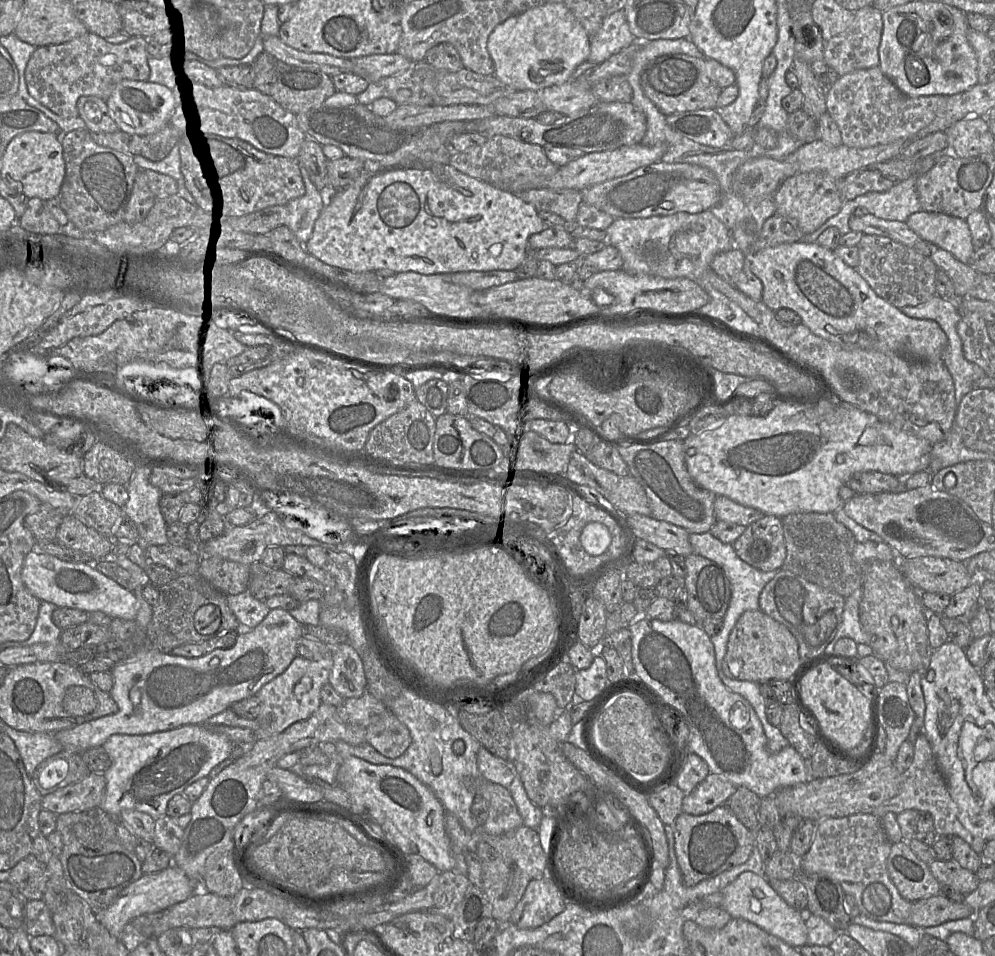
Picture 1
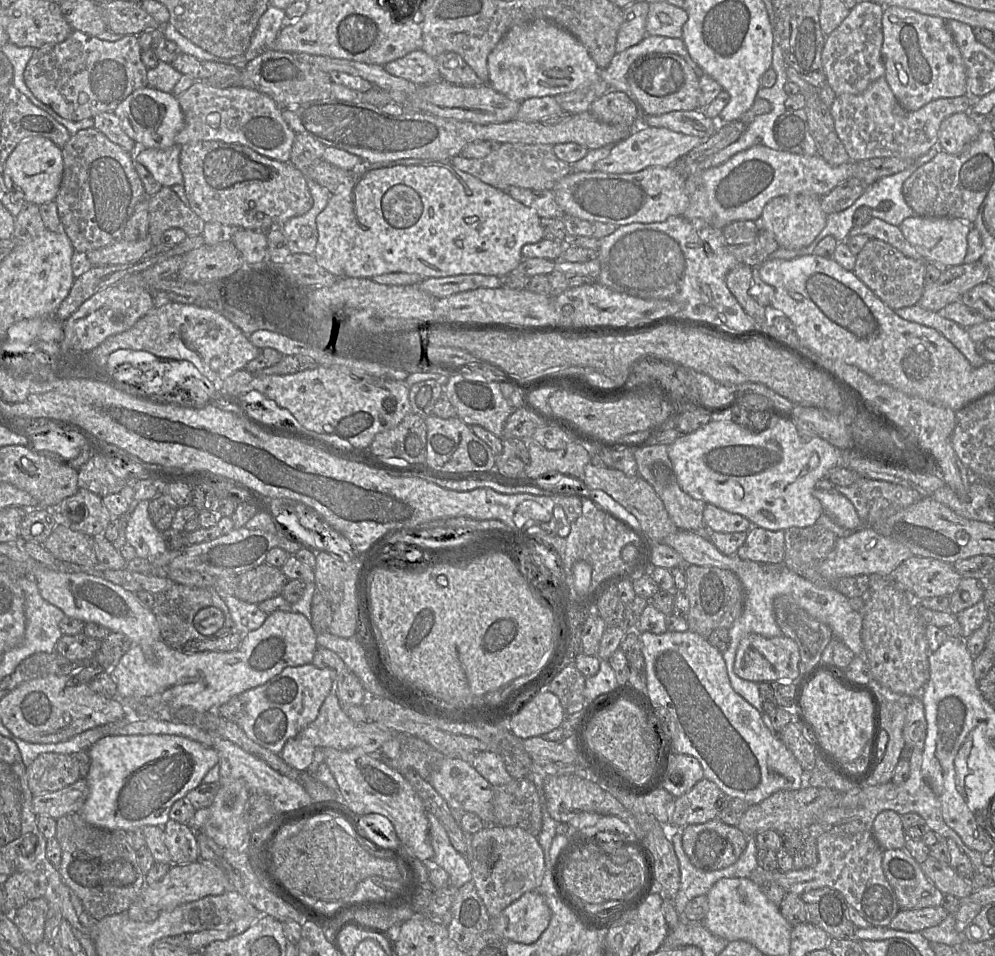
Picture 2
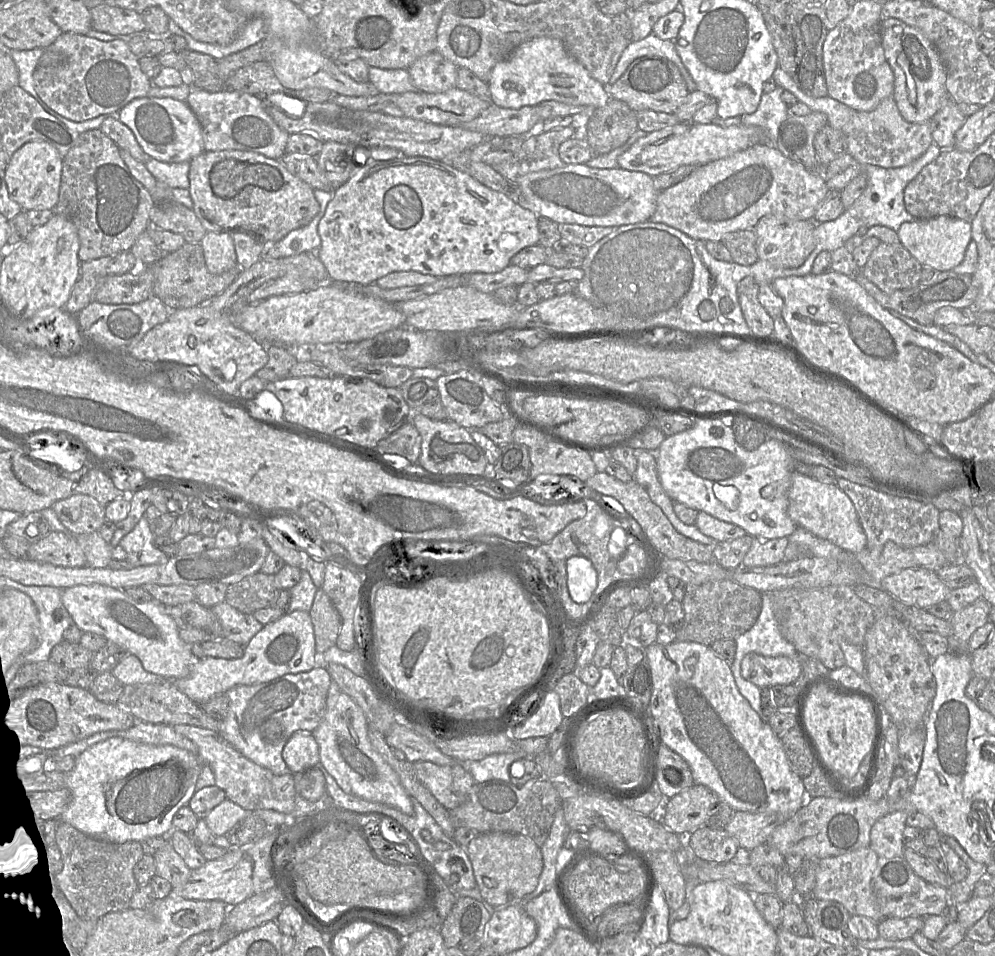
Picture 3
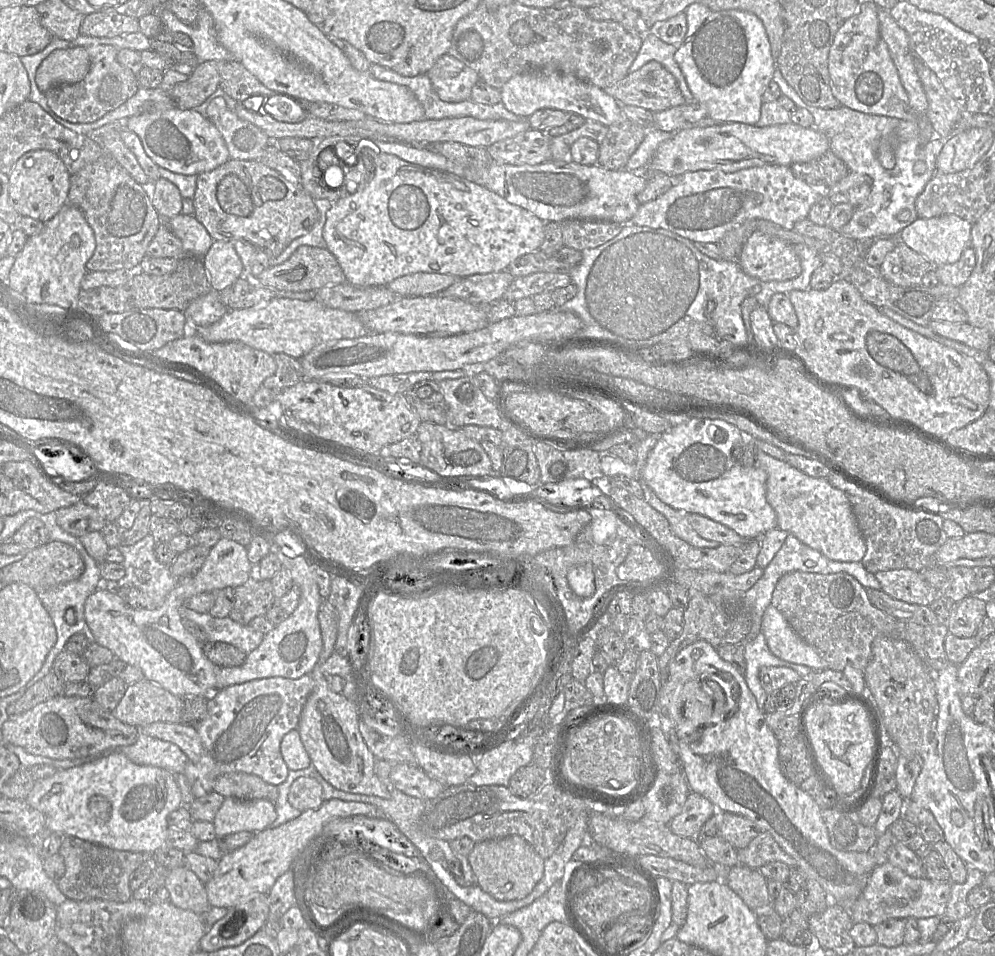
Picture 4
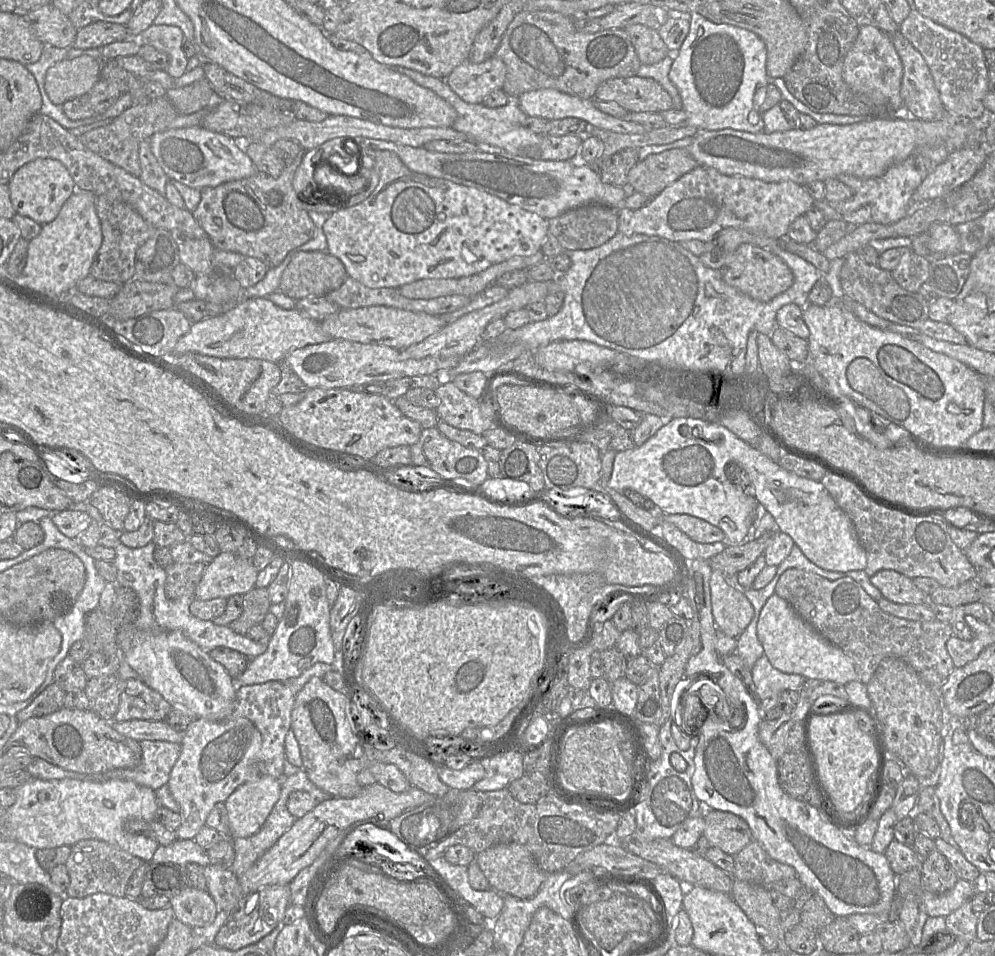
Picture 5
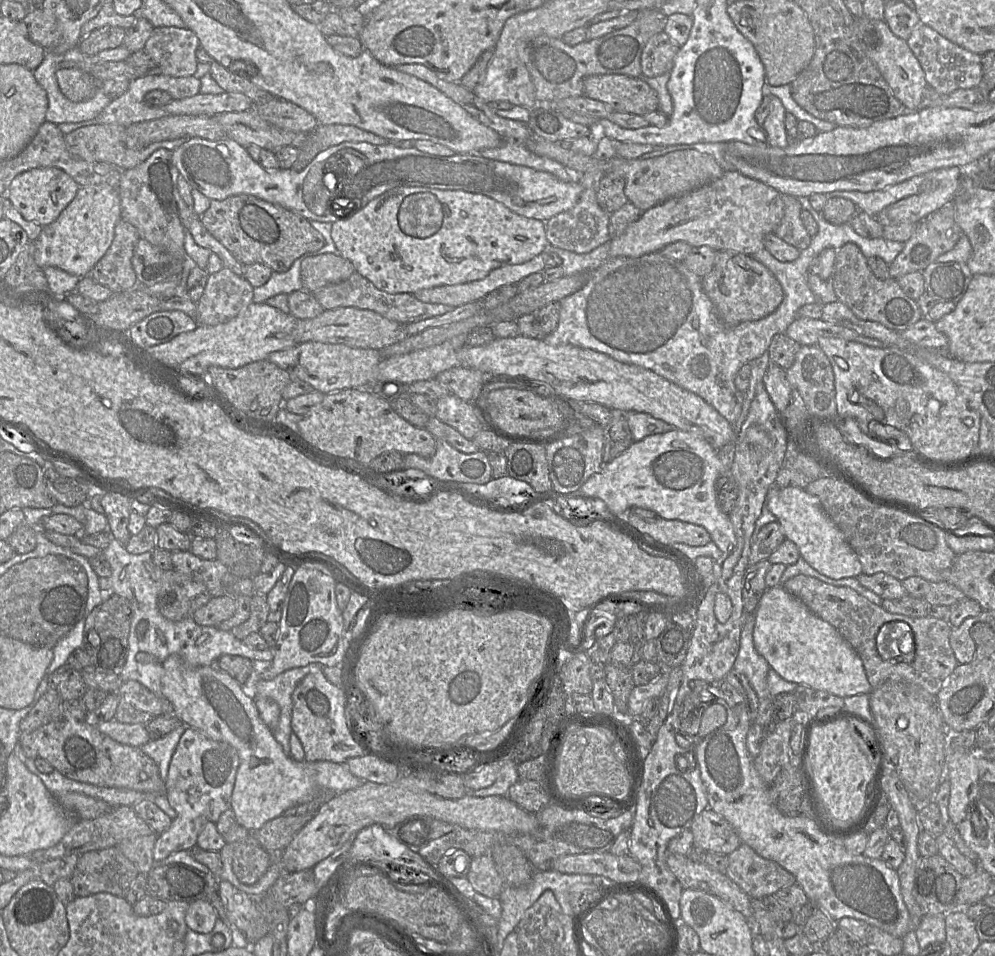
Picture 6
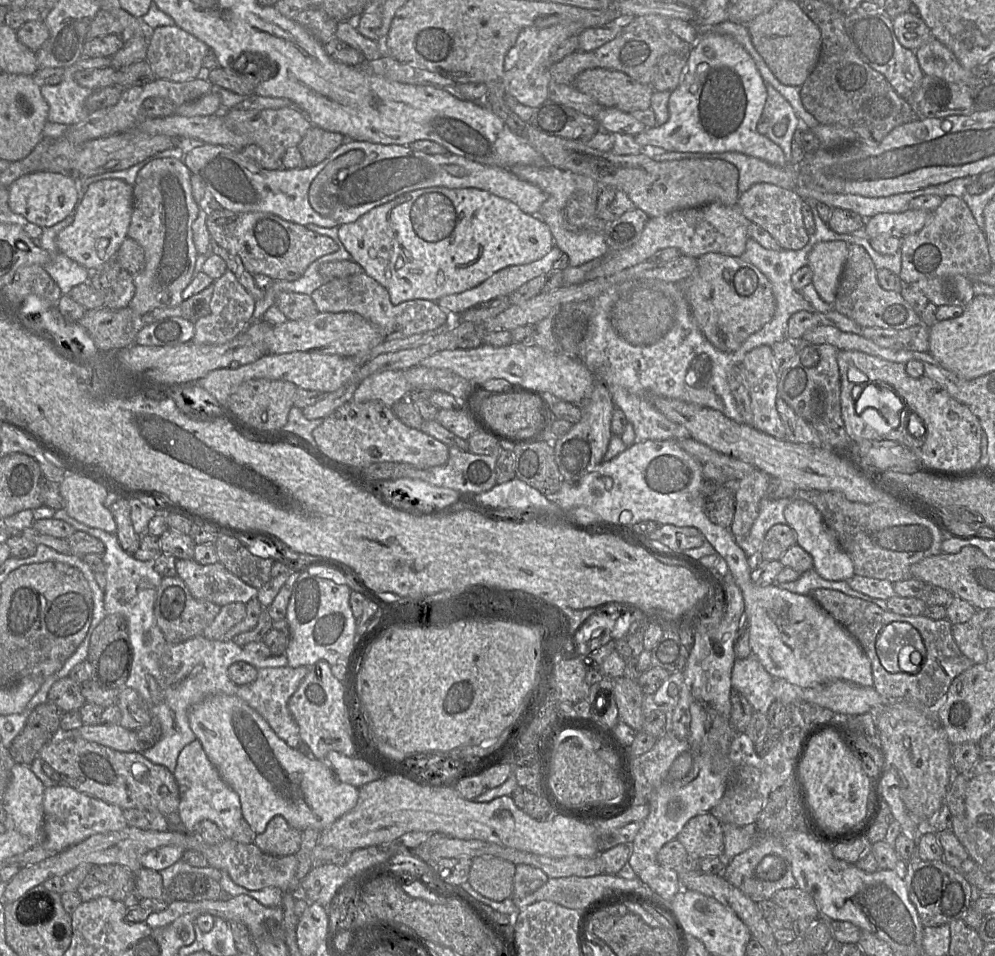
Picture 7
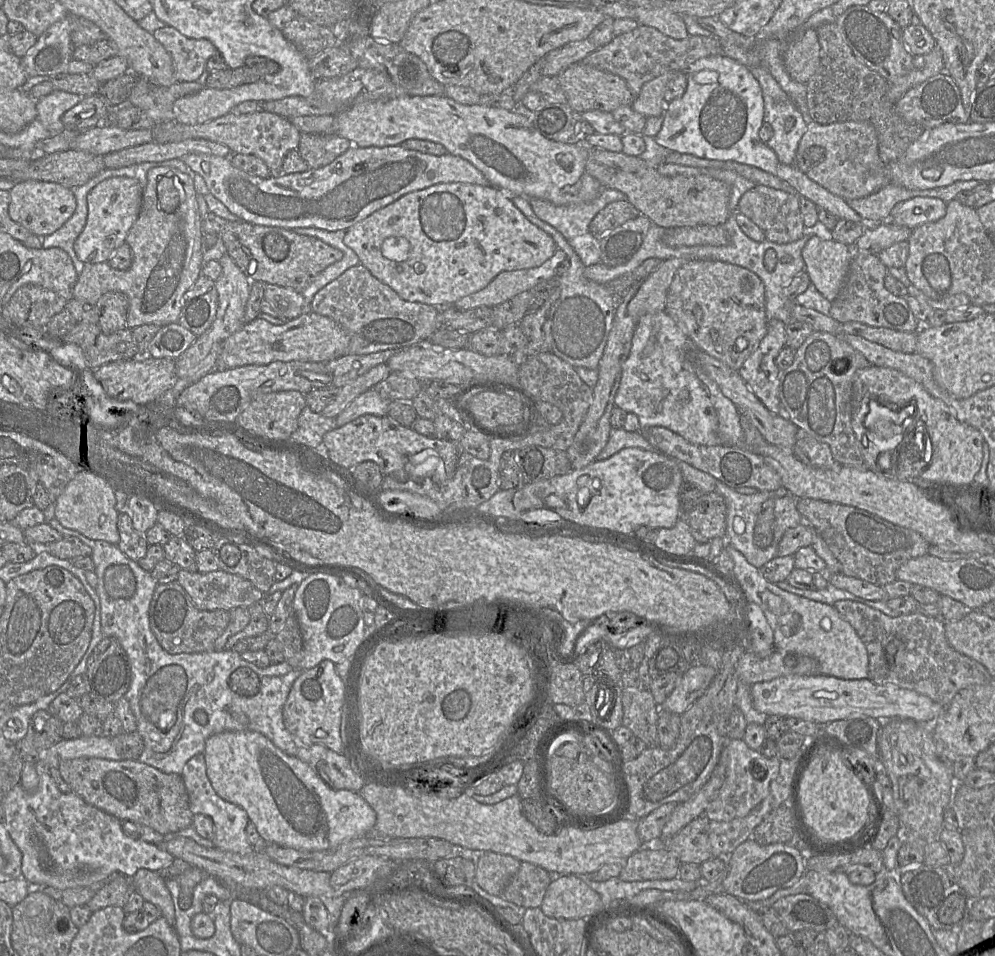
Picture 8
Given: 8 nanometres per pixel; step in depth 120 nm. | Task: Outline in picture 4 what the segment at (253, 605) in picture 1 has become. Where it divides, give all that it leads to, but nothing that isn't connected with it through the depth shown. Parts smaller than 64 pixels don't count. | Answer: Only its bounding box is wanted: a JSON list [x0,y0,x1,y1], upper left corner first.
[180,606,264,654]

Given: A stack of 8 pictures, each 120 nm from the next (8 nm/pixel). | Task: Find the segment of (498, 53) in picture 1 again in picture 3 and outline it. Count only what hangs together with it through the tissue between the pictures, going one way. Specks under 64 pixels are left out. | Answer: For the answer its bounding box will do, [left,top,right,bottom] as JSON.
[488,37,611,110]

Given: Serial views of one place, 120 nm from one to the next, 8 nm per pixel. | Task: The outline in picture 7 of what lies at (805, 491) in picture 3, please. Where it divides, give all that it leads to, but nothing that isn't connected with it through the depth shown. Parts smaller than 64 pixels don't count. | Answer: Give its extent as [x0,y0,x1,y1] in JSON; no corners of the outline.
[784,498,855,581]

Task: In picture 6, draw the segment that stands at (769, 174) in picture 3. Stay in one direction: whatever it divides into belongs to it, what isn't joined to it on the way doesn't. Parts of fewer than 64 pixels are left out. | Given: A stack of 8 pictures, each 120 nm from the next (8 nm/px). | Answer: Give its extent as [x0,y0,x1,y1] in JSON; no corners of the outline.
[609,171,784,258]

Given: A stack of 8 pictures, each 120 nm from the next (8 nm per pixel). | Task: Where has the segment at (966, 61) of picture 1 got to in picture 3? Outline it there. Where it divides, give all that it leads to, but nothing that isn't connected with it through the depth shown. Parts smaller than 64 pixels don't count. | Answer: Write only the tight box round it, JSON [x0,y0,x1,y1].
[882,18,949,123]

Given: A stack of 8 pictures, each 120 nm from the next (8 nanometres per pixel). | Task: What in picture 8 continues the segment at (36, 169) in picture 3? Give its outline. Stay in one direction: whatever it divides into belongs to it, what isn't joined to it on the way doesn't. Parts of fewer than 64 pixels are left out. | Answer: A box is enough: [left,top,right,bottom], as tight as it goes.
[8,181,77,236]

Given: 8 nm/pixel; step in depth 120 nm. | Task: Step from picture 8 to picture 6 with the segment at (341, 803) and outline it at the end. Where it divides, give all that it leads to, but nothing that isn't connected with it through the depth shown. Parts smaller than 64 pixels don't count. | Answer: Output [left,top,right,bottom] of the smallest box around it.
[162,654,368,831]

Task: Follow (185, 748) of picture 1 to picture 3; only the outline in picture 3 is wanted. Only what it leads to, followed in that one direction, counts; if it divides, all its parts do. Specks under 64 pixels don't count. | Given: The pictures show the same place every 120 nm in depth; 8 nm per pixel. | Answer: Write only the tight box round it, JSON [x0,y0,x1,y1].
[60,737,204,843]

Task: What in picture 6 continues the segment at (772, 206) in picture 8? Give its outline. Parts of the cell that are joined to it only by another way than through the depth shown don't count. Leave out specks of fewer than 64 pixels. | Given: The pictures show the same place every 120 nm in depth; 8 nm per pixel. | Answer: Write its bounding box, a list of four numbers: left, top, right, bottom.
[773,194,812,251]

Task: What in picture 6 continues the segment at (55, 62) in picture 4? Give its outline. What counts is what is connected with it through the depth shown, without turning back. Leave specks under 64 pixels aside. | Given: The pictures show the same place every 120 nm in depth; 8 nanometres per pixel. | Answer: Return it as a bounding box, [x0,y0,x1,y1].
[55,68,96,102]

